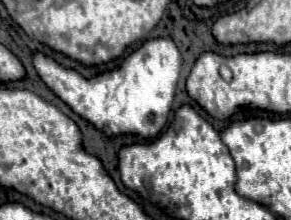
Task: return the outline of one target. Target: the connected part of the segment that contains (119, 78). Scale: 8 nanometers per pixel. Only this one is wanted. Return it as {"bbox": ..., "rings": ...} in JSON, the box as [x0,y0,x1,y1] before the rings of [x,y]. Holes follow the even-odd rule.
{"bbox":[33,37,182,139],"rings":[[[157,37],[135,49],[115,71],[93,79],[85,79],[73,69],[63,69],[41,53],[33,55],[33,65],[41,81],[63,103],[67,103],[73,113],[77,113],[103,135],[117,137],[121,133],[135,133],[141,139],[153,139],[167,123],[181,73],[182,57],[171,39]],[[149,115],[155,117],[153,123],[149,121]]]}

